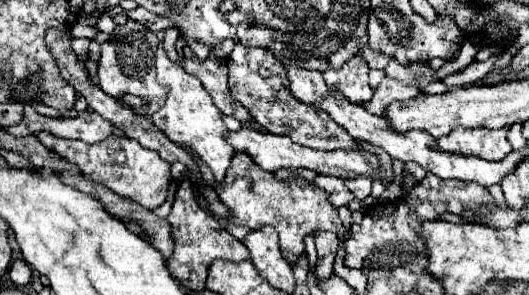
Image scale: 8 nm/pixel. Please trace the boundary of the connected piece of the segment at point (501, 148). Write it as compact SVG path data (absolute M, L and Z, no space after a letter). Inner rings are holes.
M458 127L449 135L436 140L437 149L459 155L475 155L487 161L499 161L509 151L511 145L507 141L509 127L501 129L464 129Z

